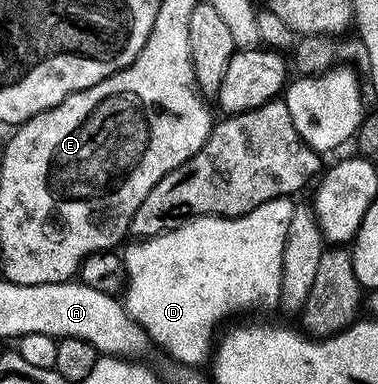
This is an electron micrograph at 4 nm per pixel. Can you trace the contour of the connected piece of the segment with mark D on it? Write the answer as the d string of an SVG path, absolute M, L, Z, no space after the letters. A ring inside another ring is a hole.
M282 198L263 202L263 206L242 216L194 216L167 232L133 242L137 244L126 250L125 258L123 254L123 276L127 281L123 305L130 319L144 330L154 345L166 348L175 359L182 360L182 365L200 365L200 360L210 355L211 341L220 320L244 308L257 308L268 296L280 297L284 240L294 205L292 199Z

